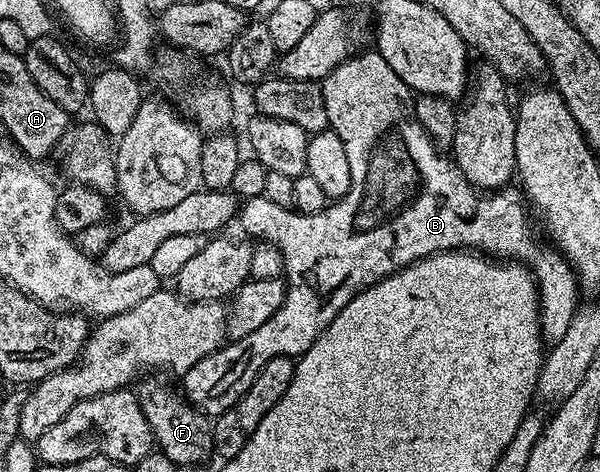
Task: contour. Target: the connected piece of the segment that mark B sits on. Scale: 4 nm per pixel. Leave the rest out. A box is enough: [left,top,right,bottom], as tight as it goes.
[181,50,580,416]

